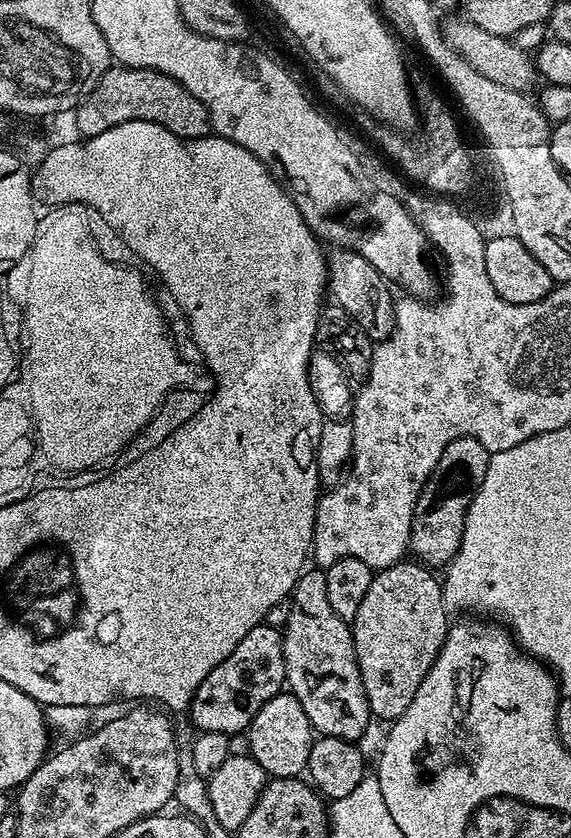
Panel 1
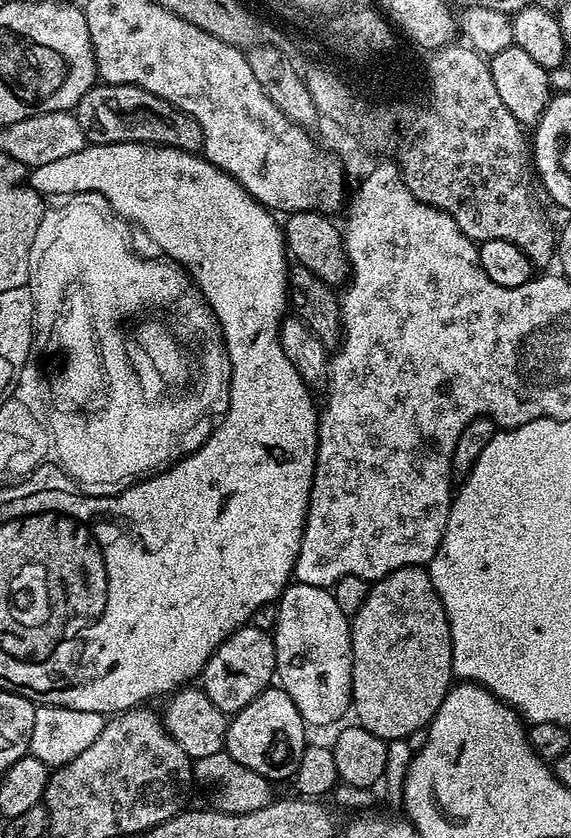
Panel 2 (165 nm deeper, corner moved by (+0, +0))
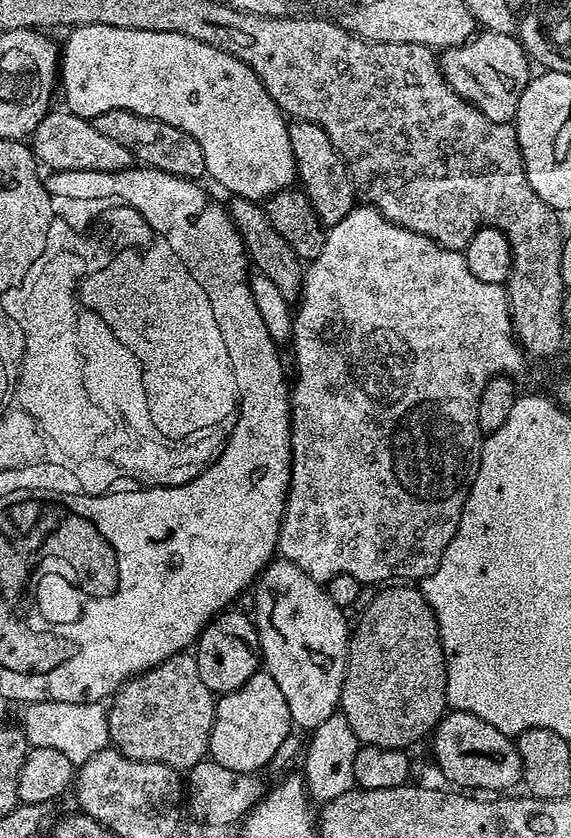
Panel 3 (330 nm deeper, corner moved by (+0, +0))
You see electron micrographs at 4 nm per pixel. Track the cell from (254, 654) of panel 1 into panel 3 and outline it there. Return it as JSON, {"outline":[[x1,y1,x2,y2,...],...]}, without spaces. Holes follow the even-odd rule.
{"outline":[[225,610,212,617,212,621,200,631,200,638,194,645,198,662,198,674,202,682,214,694,233,692,242,686,253,674,261,671,262,657,258,651,260,639,255,623,249,617,233,610]]}

